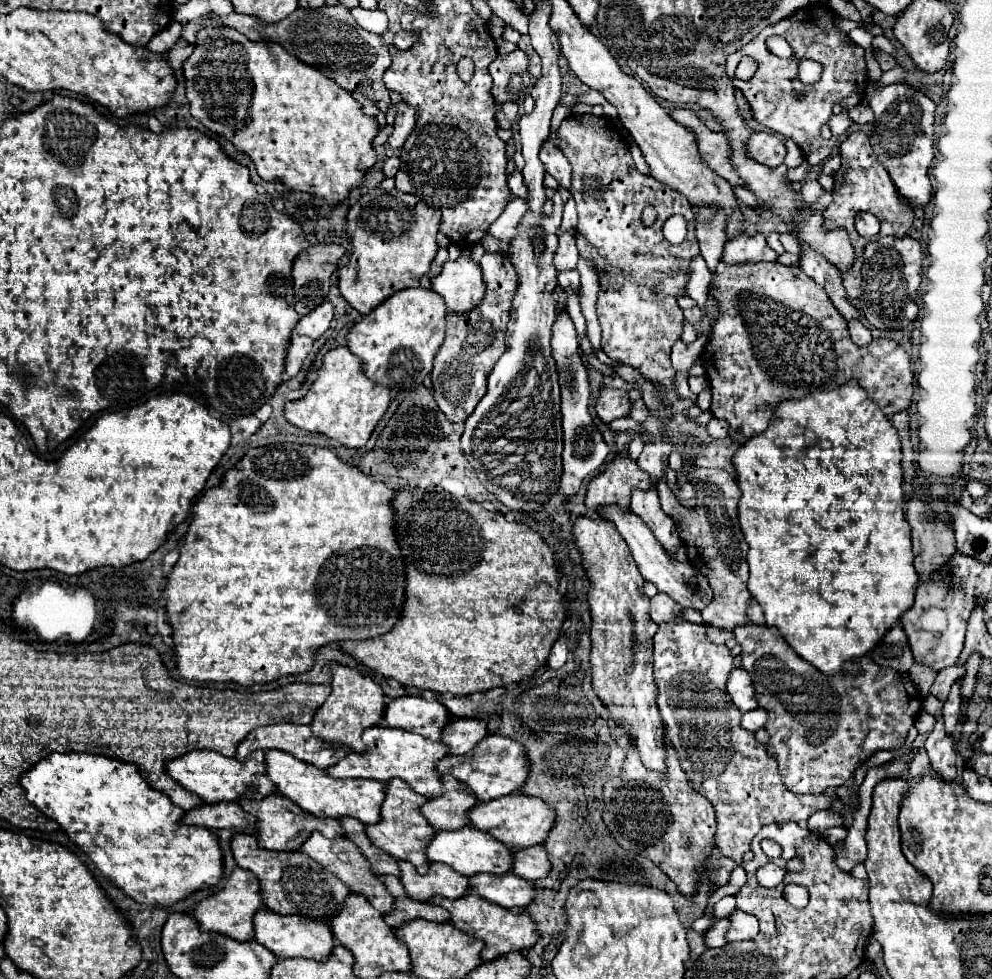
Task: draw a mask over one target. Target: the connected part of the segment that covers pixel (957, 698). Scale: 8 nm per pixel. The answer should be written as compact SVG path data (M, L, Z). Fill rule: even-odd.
M960 679L954 681L948 701L944 703L944 721L946 721L946 731L954 733L956 725L958 725L958 715L962 709L962 683L958 683Z

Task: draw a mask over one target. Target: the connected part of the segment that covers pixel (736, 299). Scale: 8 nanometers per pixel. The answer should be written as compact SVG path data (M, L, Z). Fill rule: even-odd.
M722 261L712 273L708 293L718 305L718 315L700 361L706 369L712 391L710 413L716 419L728 421L732 441L742 445L748 439L748 435L742 431L746 423L752 423L752 433L760 433L758 421L774 421L778 403L802 399L816 391L830 391L850 379L858 379L860 387L882 407L888 417L910 407L914 395L914 375L910 371L908 353L892 339L874 339L868 347L858 347L850 339L846 319L828 299L824 287L808 277L798 265L766 261L728 265Z

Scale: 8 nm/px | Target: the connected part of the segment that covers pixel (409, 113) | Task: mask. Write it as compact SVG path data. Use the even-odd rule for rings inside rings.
M404 101L396 103L394 107L396 107L396 119L394 119L394 125L392 125L394 131L392 131L392 135L388 137L388 145L390 145L392 149L398 149L398 147L404 145L404 141L406 141L408 135L410 135L410 131L414 129L416 111L414 111L414 107L410 107L410 105L404 103Z

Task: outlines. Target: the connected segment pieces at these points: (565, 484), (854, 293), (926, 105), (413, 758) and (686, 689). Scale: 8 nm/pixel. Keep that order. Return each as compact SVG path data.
M558 307L556 321L552 325L552 357L558 367L560 375L560 389L562 389L562 429L564 429L564 481L560 483L560 491L566 499L574 497L584 483L606 459L610 453L608 443L604 441L600 429L594 425L592 415L588 411L588 397L590 397L590 383L588 383L588 369L580 355L580 341L574 329L574 323L566 311L566 307Z
M856 259L852 271L842 275L846 293L848 293L850 299L856 299L860 295L860 291L862 291L862 265L864 265L864 259Z
M892 83L882 89L868 89L866 99L874 111L870 143L878 161L890 173L902 197L906 197L912 205L926 205L932 193L928 169L934 157L936 103L922 89L916 89L908 83Z
M382 725L366 729L362 733L362 741L366 743L364 753L350 751L350 755L346 755L334 767L328 769L328 773L334 779L368 777L368 779L376 779L376 781L388 781L392 777L400 777L402 781L406 781L410 785L412 791L416 791L418 795L424 795L428 799L438 797L442 793L440 775L436 771L436 763L448 755L446 749L442 747L442 743L438 743L438 741L432 743L430 739L422 739L422 735L414 735L408 731L398 731L398 729L382 727Z
M658 593L650 599L650 617L658 623L658 633L654 635L654 679L658 683L658 707L662 711L662 719L666 723L666 737L672 743L672 749L678 753L680 767L688 775L688 783L694 791L702 793L716 809L716 843L724 857L730 857L738 865L746 851L750 851L750 843L756 833L770 823L780 821L806 821L812 813L828 809L832 799L824 793L792 793L786 789L784 779L778 771L778 759L768 753L768 749L756 741L754 733L744 731L740 727L740 717L744 715L738 707L734 707L728 691L726 679L732 671L732 651L728 645L716 645L706 635L706 625L686 623L686 619L678 619L674 611L678 611L678 603L672 601L666 593Z

